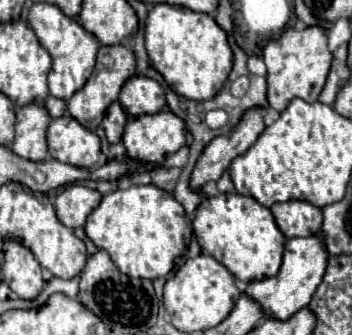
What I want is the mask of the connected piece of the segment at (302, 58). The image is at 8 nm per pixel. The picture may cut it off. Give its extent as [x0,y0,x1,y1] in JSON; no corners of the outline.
[263,28,331,112]

